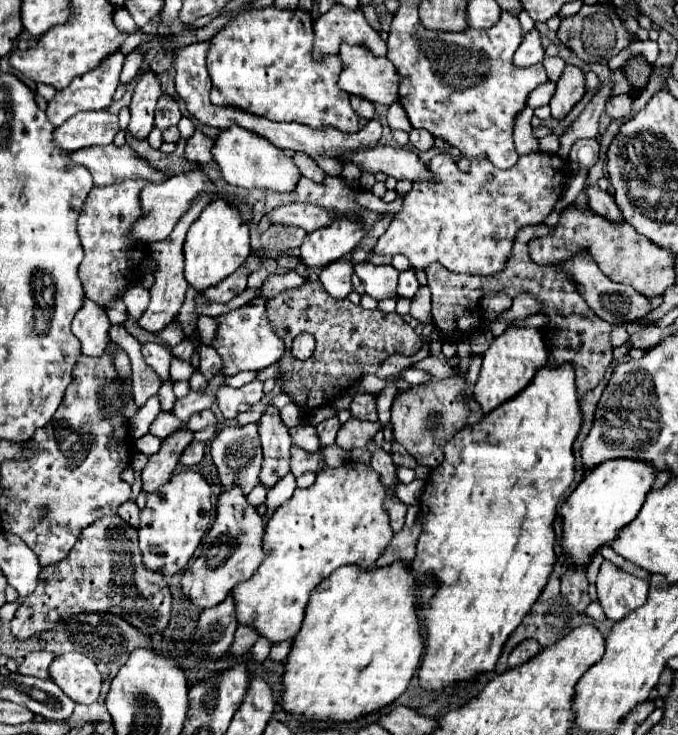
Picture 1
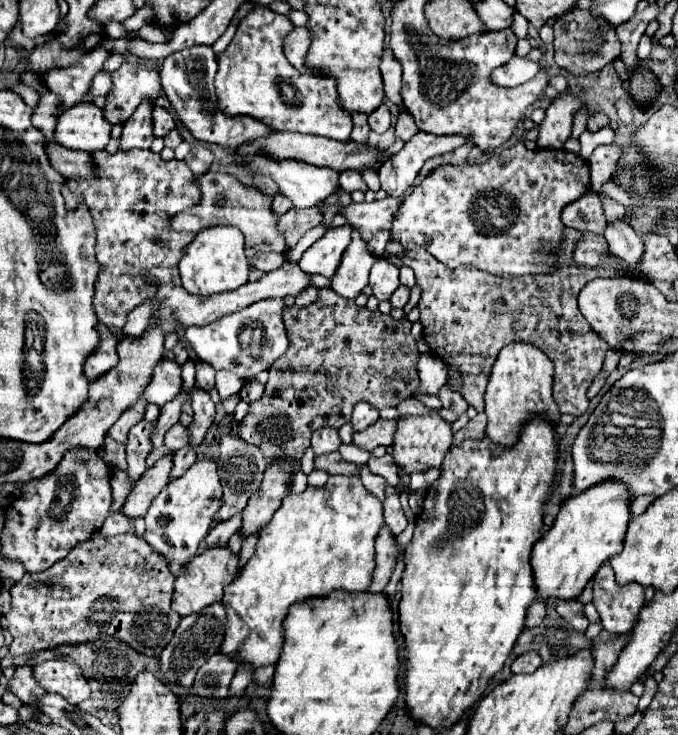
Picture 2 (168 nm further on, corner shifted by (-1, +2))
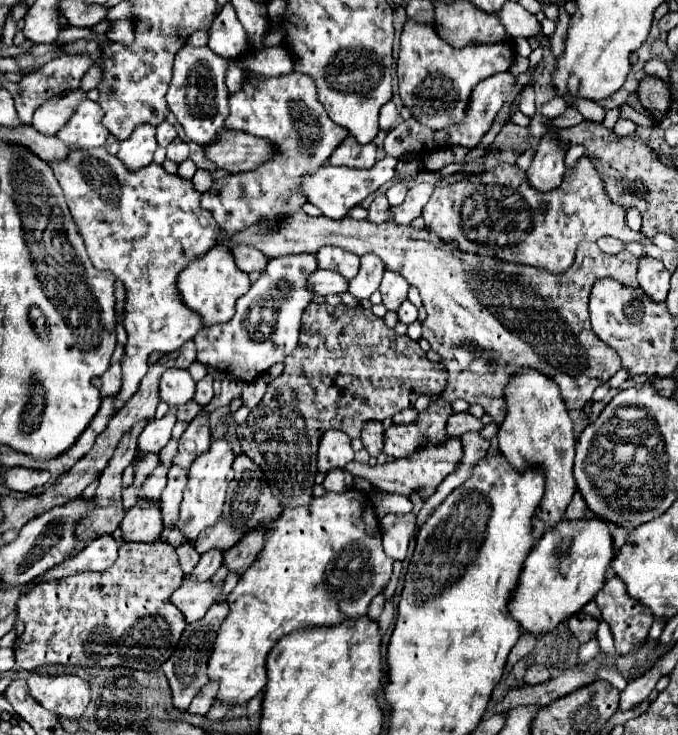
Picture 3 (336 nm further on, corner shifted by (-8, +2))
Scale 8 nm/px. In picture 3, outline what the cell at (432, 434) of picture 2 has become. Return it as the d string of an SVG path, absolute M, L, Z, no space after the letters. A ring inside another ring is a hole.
M447 437L441 443L421 445L411 457L405 457L405 459L395 459L395 461L385 463L385 465L365 465L365 463L351 461L351 465L347 465L345 469L353 477L367 479L371 485L375 485L381 491L387 491L393 495L405 495L405 497L411 497L413 493L417 493L417 495L421 495L421 499L427 499L437 489L437 485L449 473L455 471L455 465L461 461L461 457L463 457L461 441L457 437Z

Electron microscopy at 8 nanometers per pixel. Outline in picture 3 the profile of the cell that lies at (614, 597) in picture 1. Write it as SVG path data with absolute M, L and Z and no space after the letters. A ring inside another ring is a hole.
M613 575L607 579L603 589L595 595L595 601L603 613L603 619L611 627L617 653L629 653L641 637L647 637L653 623L653 613L647 605L627 593L621 577Z

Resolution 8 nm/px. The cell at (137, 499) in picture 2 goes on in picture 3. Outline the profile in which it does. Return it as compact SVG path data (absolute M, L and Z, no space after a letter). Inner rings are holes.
M139 499L131 509L127 509L125 519L121 523L125 541L157 541L163 531L163 517L159 501L143 501Z

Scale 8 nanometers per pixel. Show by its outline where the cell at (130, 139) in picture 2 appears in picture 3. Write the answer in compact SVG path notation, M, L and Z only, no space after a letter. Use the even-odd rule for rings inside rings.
M143 123L137 125L137 129L131 133L129 139L121 141L121 149L117 157L121 157L121 161L129 165L129 169L141 169L153 161L155 149L157 149L155 127Z

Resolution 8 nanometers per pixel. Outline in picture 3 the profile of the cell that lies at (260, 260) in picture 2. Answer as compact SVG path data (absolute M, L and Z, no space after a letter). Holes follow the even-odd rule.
M245 245L231 247L231 253L235 255L237 267L241 271L247 271L247 273L263 271L267 267L267 263L269 263L269 257L265 257L259 249L253 249L253 247L245 247Z

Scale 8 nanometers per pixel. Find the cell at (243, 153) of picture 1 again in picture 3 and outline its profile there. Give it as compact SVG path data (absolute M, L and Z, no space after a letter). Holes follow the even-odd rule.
M387 155L385 159L377 161L375 167L369 169L369 171L355 171L355 169L349 169L349 167L323 165L323 167L317 169L317 173L305 173L299 181L299 189L309 199L309 203L313 203L315 207L321 209L321 213L325 217L343 219L351 207L359 205L369 193L377 191L383 183L387 183L395 177L395 163L397 163L397 159Z

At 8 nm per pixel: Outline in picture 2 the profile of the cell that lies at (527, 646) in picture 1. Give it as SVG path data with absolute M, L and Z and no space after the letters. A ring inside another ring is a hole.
M528 651L528 653L514 659L512 673L534 673L540 665L542 665L540 655L536 651Z

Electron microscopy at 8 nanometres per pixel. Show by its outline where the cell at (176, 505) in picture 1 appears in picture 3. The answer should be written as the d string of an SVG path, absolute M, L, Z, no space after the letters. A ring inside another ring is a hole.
M215 441L207 453L197 457L189 469L189 483L183 491L183 501L179 507L179 519L177 519L177 529L187 537L189 543L195 543L199 533L205 531L207 527L215 525L223 513L225 497L227 497L227 487L231 481L231 463L235 459L235 453L231 451L227 441Z

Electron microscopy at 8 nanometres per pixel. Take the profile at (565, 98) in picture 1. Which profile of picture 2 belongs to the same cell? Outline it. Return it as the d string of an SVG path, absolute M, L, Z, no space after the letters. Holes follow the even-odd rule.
M570 91L562 93L558 99L554 99L554 103L546 109L544 121L538 127L536 145L540 149L550 149L550 151L562 149L566 139L572 133L574 111L580 109L580 105L582 105L580 99Z

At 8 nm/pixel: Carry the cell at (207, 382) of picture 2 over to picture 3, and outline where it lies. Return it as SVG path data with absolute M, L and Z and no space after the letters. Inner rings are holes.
M205 375L199 383L197 383L197 391L193 397L199 405L207 405L213 399L213 377Z

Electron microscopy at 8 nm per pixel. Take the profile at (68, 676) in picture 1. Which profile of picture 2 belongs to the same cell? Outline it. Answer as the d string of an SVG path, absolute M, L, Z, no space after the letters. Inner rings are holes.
M58 659L44 661L34 665L32 673L44 691L62 695L70 705L78 705L90 697L90 685L74 663Z

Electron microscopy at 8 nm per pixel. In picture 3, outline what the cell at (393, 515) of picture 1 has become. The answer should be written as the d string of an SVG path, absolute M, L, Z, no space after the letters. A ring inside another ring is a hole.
M389 513L387 517L381 519L381 533L385 553L393 559L405 559L409 541L413 539L415 533L415 517Z

